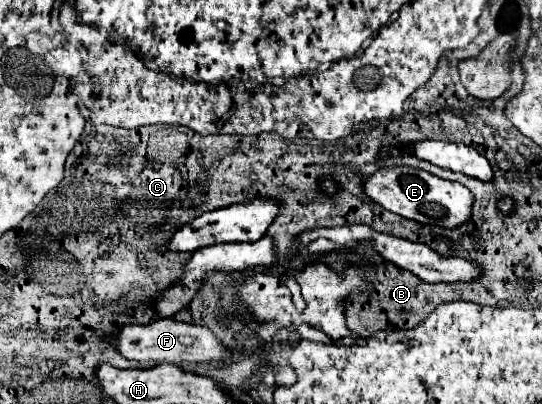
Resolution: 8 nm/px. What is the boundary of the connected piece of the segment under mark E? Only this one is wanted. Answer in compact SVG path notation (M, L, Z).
M397 166L397 168L385 168L377 170L373 176L369 176L363 184L365 194L375 200L379 206L383 206L389 212L395 212L403 218L415 220L423 226L441 226L441 228L457 228L471 220L473 212L473 194L463 184L441 180L425 170L409 168L409 166Z

